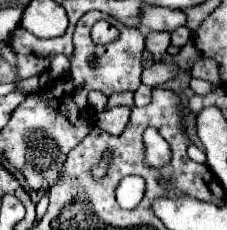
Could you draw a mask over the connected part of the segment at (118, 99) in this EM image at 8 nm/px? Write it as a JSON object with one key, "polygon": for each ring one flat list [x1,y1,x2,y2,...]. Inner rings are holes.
{"polygon":[[123,91,123,93,113,93,105,105,105,109,111,109,115,105,127,105,133,107,133,93,131,91]]}

